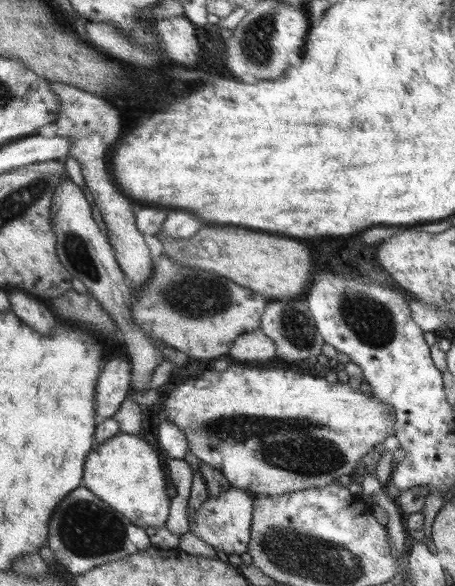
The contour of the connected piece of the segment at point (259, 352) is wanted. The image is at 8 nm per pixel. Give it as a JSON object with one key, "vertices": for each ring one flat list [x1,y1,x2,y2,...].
{"vertices":[[261,329,241,334,230,347,232,362,257,364,277,356,276,343]]}

